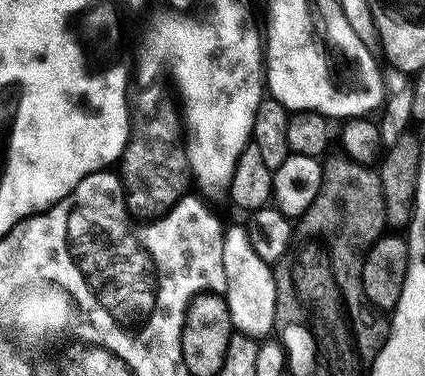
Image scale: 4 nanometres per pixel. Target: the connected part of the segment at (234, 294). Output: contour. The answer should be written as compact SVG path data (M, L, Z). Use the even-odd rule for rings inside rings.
M227 225L222 239L224 240L224 276L226 277L224 297L230 313L230 325L237 333L247 334L255 340L265 339L269 335L266 333L275 329L276 280L271 263L260 260L256 248L252 248L250 231L245 225Z

